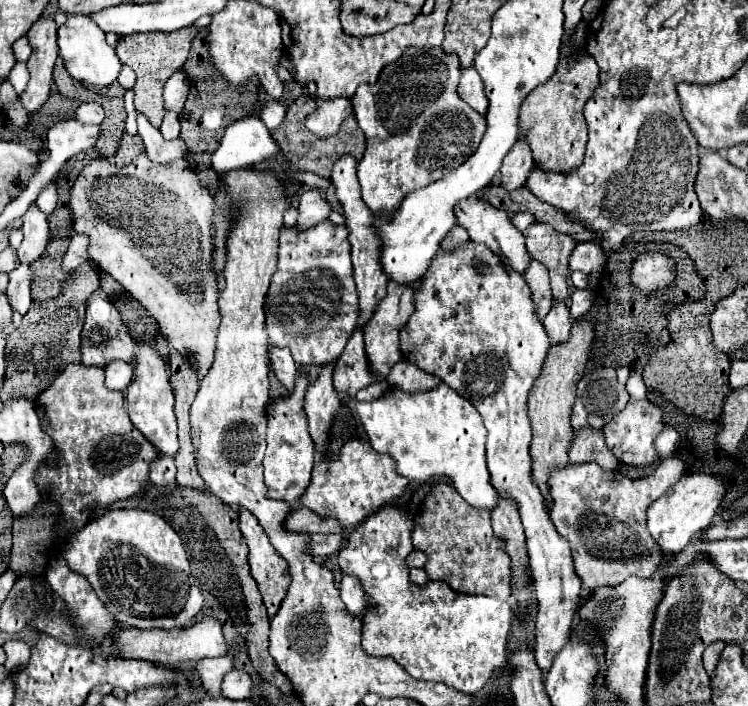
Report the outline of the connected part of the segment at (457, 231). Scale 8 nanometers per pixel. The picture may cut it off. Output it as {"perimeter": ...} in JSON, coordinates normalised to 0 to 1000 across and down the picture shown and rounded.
{"perimeter":[[[607,322],[604,327],[602,327],[602,333],[591,341],[591,353],[594,356],[604,356],[604,353],[610,353],[610,350],[615,350],[620,341],[626,341],[626,333],[623,333],[623,324],[620,322]]]}

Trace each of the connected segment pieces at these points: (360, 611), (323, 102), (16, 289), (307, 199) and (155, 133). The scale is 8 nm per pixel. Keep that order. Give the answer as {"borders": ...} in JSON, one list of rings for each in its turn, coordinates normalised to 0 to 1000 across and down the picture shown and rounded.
{"borders":[[[[471,814],[457,817],[455,846],[457,846],[463,863],[476,874],[487,874],[495,865],[495,854],[489,854],[489,840],[487,840],[480,820]]],[[[422,137],[422,157],[417,157],[409,166],[409,180],[422,194],[441,194],[452,188],[457,171],[471,160],[471,143],[468,140],[425,140]]],[[[32,373],[13,387],[13,401],[11,401],[8,418],[11,418],[16,438],[21,438],[27,446],[35,446],[37,435],[43,432],[40,398],[43,398],[43,387],[40,387],[37,375],[32,375]]],[[[422,268],[406,271],[401,276],[401,290],[398,290],[398,322],[401,324],[412,324],[428,313],[436,313],[441,305],[441,290],[436,288],[436,282],[430,282],[430,276]]],[[[182,157],[182,171],[184,171],[184,188],[187,188],[187,194],[193,197],[193,205],[195,205],[195,217],[203,228],[225,231],[225,228],[235,228],[235,225],[246,222],[249,205],[246,205],[243,197],[222,200],[217,194],[217,188],[211,183],[206,183],[201,177],[201,171],[187,157]]]]}

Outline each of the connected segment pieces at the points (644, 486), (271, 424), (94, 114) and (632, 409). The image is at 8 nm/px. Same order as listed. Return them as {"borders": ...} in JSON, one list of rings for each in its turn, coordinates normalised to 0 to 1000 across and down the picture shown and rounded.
{"borders":[[[[896,644],[885,650],[880,664],[858,678],[840,678],[829,673],[826,667],[805,667],[797,656],[778,656],[778,659],[759,659],[754,664],[743,664],[735,678],[738,693],[738,721],[735,735],[743,746],[743,752],[762,769],[765,789],[767,789],[767,806],[770,814],[778,820],[778,834],[786,840],[789,834],[802,831],[824,831],[829,829],[840,814],[853,817],[869,817],[880,797],[885,795],[885,786],[880,780],[880,772],[874,763],[869,763],[864,752],[864,718],[888,701],[914,670],[914,656]]],[[[398,531],[396,551],[364,574],[358,574],[358,613],[356,613],[356,644],[353,644],[353,684],[364,707],[377,707],[388,718],[401,715],[401,704],[414,687],[414,670],[420,659],[420,625],[409,605],[409,588],[404,582],[404,559],[412,548],[412,534]]],[[[110,146],[102,154],[102,166],[104,174],[118,174],[118,177],[134,177],[139,171],[139,154],[134,146]]],[[[842,565],[837,576],[805,608],[805,613],[807,613],[813,636],[824,644],[826,653],[837,659],[869,659],[872,653],[880,650],[872,633],[872,625],[885,610],[885,605],[888,605],[888,593],[885,593],[882,576],[877,576],[866,565],[858,565],[858,568]]]]}

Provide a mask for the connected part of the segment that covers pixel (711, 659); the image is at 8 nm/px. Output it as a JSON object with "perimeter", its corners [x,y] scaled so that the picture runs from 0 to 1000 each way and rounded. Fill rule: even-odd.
{"perimeter":[[[955,908],[955,911],[941,922],[941,945],[944,945],[944,953],[947,953],[949,959],[955,956],[955,948],[957,948],[957,942],[960,942],[960,936],[963,936],[963,928],[965,928],[968,916],[971,916],[968,908]]]}

